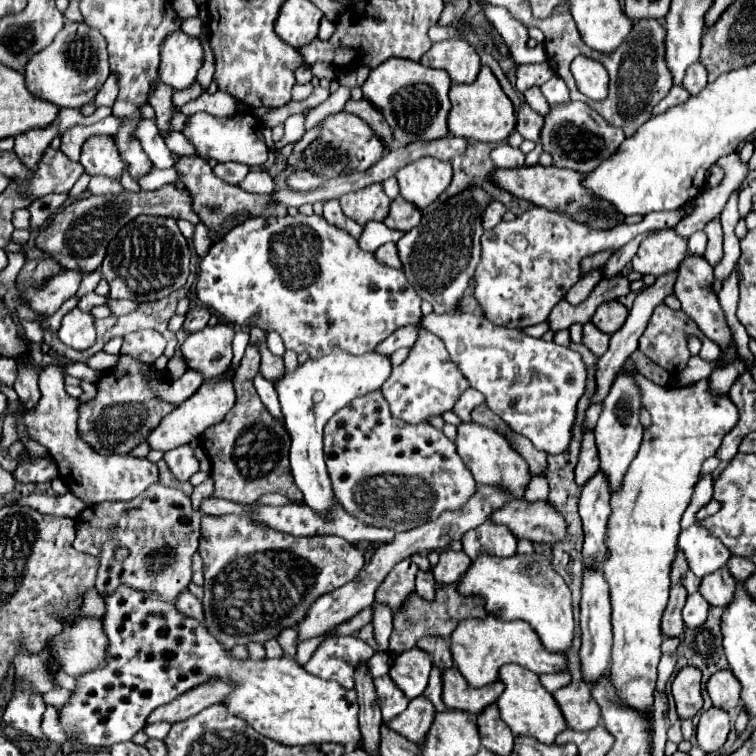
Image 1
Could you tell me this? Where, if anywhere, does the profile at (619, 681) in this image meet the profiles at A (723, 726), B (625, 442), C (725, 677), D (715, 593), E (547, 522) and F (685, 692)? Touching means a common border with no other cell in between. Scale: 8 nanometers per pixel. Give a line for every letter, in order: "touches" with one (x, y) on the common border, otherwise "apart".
A: apart
B: touches (630, 463)
C: apart
D: apart
E: apart
F: apart

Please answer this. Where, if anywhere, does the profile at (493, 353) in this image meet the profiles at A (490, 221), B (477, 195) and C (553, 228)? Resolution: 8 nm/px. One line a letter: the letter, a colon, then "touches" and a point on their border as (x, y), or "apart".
A: apart
B: touches (448, 313)
C: touches (496, 323)

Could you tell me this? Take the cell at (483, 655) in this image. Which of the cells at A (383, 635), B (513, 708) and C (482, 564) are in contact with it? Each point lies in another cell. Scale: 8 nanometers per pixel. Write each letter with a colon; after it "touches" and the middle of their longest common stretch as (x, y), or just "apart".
A: apart
B: touches (519, 665)
C: touches (531, 629)

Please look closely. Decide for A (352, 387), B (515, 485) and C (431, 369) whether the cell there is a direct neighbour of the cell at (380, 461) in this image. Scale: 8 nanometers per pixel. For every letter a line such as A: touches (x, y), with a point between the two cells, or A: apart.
A: touches (322, 441)
B: touches (465, 464)
C: touches (396, 417)

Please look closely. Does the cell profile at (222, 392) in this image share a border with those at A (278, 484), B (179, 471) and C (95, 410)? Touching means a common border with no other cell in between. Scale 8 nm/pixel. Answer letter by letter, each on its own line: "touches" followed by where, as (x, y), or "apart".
A: touches (227, 412)
B: touches (176, 447)
C: touches (158, 423)

